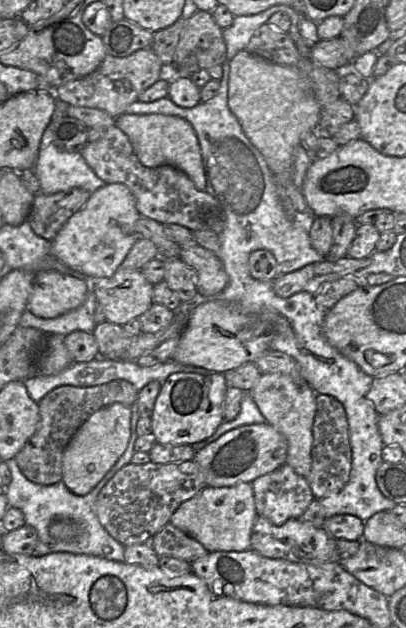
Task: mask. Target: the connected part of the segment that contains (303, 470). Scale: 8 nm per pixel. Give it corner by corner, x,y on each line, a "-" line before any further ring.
263,373
257,384
249,391
266,422
287,440
286,464
300,476
307,478
312,465
313,423
316,414
317,393
302,377
292,379
281,373

